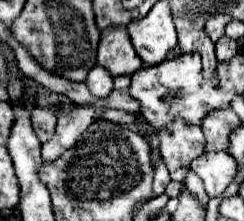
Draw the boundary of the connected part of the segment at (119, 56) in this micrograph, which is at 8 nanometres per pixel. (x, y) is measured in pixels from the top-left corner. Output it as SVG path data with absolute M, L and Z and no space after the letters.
M105 28L101 32L101 44L97 52L97 62L111 72L111 76L135 74L143 62L137 56L127 28Z

